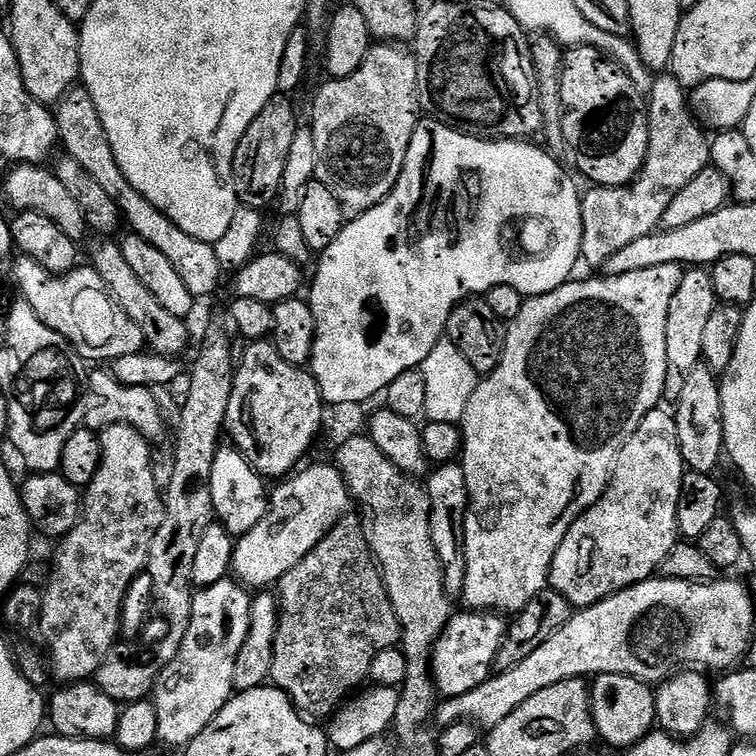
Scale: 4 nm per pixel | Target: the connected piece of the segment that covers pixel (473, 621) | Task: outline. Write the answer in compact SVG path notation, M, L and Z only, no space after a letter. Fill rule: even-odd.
M492 610L457 611L448 619L443 634L432 648L432 682L441 697L470 694L493 675L496 655L508 629L505 617Z

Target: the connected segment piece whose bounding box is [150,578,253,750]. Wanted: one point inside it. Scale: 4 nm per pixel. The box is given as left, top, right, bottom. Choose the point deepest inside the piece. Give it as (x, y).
(189, 693)

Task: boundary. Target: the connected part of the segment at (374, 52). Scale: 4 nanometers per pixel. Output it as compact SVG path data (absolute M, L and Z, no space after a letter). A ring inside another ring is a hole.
M391 42L373 43L366 54L366 62L341 80L329 79L320 88L312 104L310 127L318 153L316 179L330 190L344 209L345 217L355 218L378 206L394 190L410 150L416 125L422 119L418 94L418 66L416 57L407 47Z

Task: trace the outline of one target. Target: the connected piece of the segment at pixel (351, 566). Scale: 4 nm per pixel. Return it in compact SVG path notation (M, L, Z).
M345 514L326 538L280 579L280 621L274 638L271 683L282 689L301 713L312 718L331 717L368 680L370 662L381 650L400 644L400 619L394 614L376 558L368 546L365 525L359 515Z

